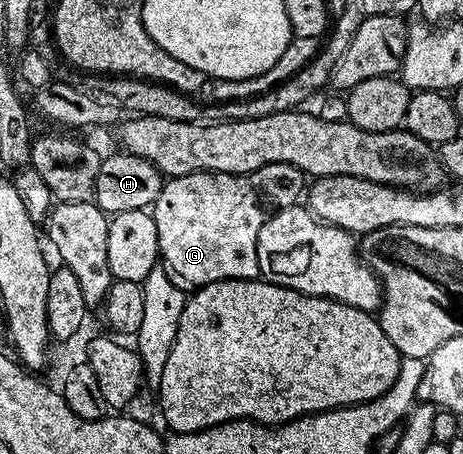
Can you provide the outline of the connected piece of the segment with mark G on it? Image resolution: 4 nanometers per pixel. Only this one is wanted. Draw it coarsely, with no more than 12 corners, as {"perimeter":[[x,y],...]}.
{"perimeter":[[305,175],[167,178],[153,207],[161,268],[184,292],[260,277],[266,192]]}

